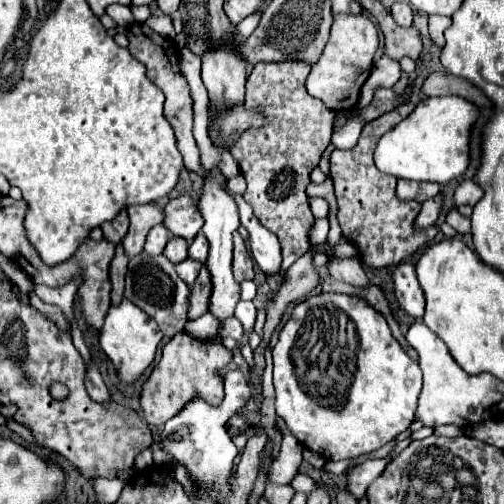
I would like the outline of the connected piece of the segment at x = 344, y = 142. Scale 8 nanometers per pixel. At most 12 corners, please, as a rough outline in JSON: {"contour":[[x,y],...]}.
{"contour":[[353,119],[333,133],[335,149],[349,149],[357,143],[363,121]]}

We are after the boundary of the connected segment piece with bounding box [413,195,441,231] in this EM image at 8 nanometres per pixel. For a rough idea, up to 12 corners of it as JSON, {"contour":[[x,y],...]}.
{"contour":[[441,197],[421,205],[413,227],[421,231],[435,225]]}

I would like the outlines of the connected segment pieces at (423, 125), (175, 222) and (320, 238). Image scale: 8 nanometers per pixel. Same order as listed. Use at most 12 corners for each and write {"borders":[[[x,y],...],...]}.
{"borders":[[[427,97],[375,149],[397,179],[445,185],[469,165],[477,107]],[[191,197],[171,199],[163,225],[177,237],[193,241],[203,227]],[[317,219],[311,229],[311,249],[327,239],[327,219]]]}

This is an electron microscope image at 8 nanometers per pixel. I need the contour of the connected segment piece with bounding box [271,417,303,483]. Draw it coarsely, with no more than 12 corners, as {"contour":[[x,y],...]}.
{"contour":[[283,431],[279,457],[271,465],[275,483],[291,483],[303,461],[303,447]]}

